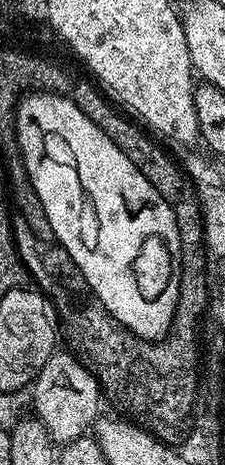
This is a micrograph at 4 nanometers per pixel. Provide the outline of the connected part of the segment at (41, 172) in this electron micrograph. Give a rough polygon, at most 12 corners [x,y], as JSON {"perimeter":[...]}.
{"perimeter":[[68,94],[20,97],[27,177],[99,301],[160,340],[175,213]]}

